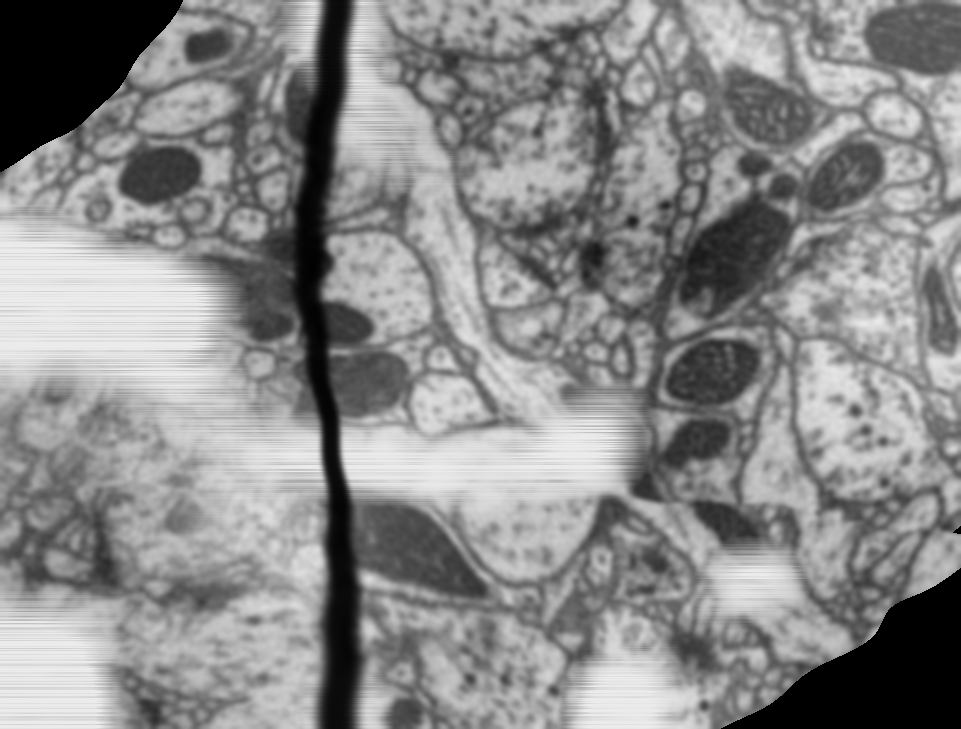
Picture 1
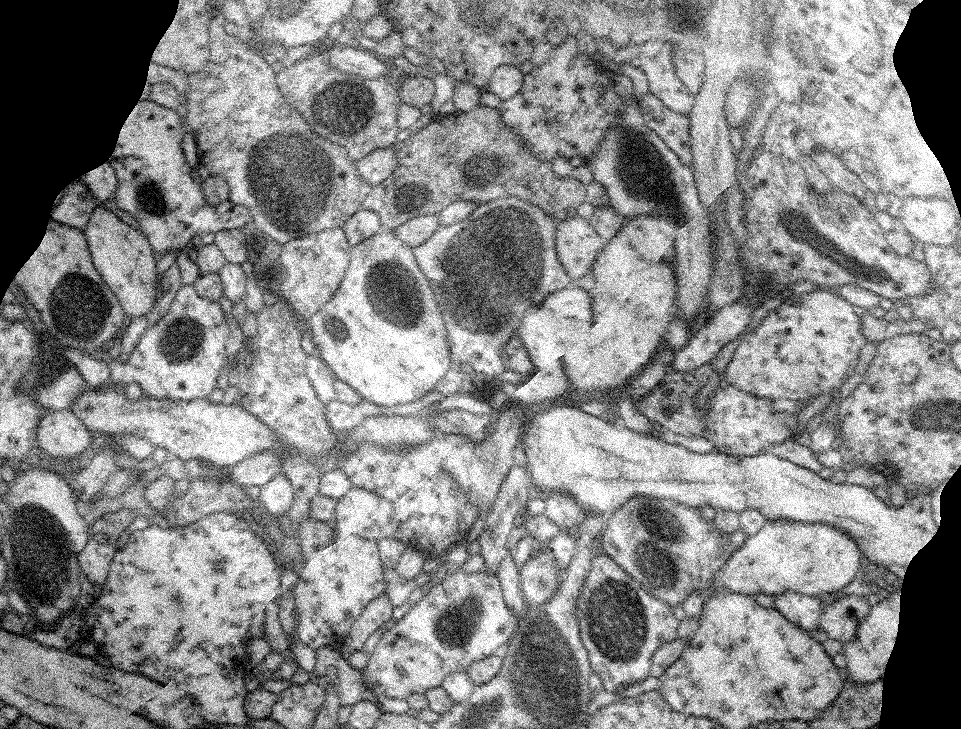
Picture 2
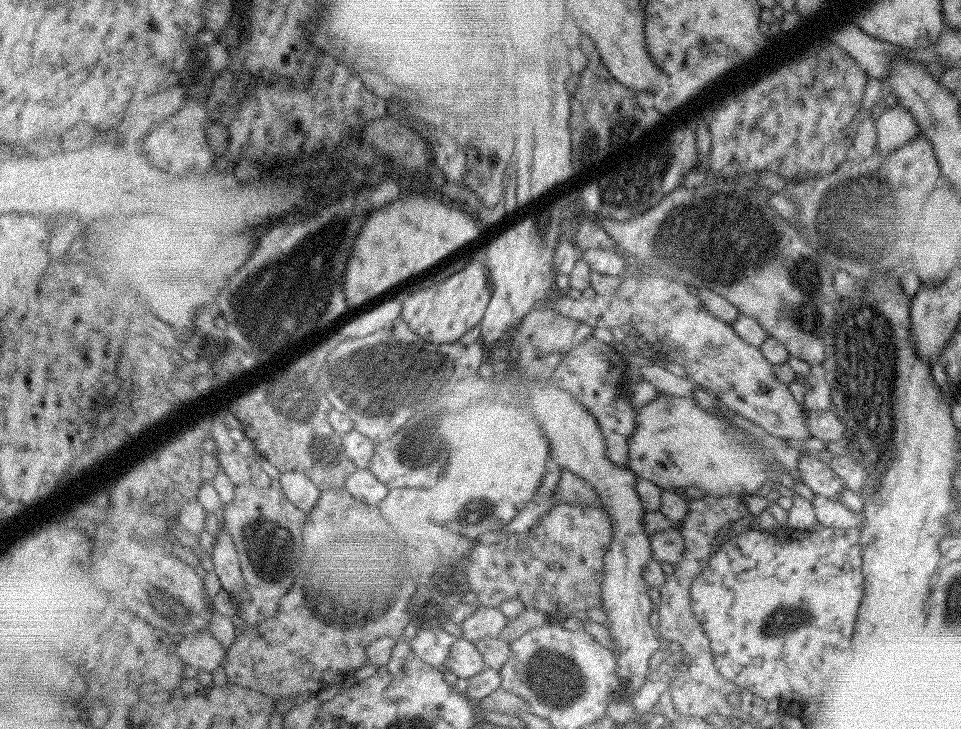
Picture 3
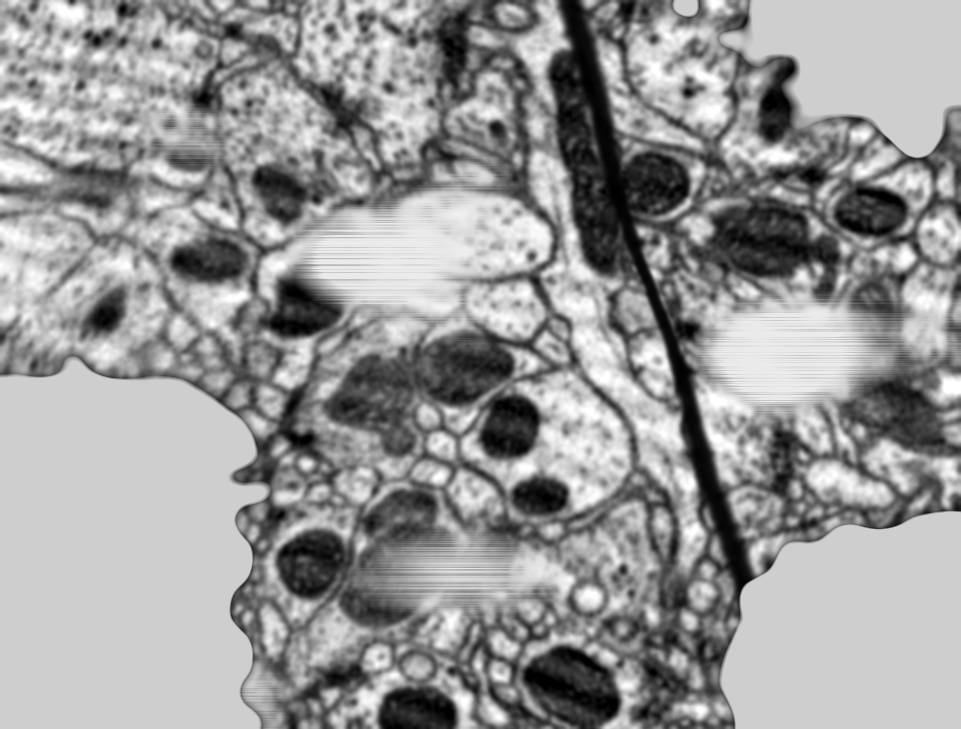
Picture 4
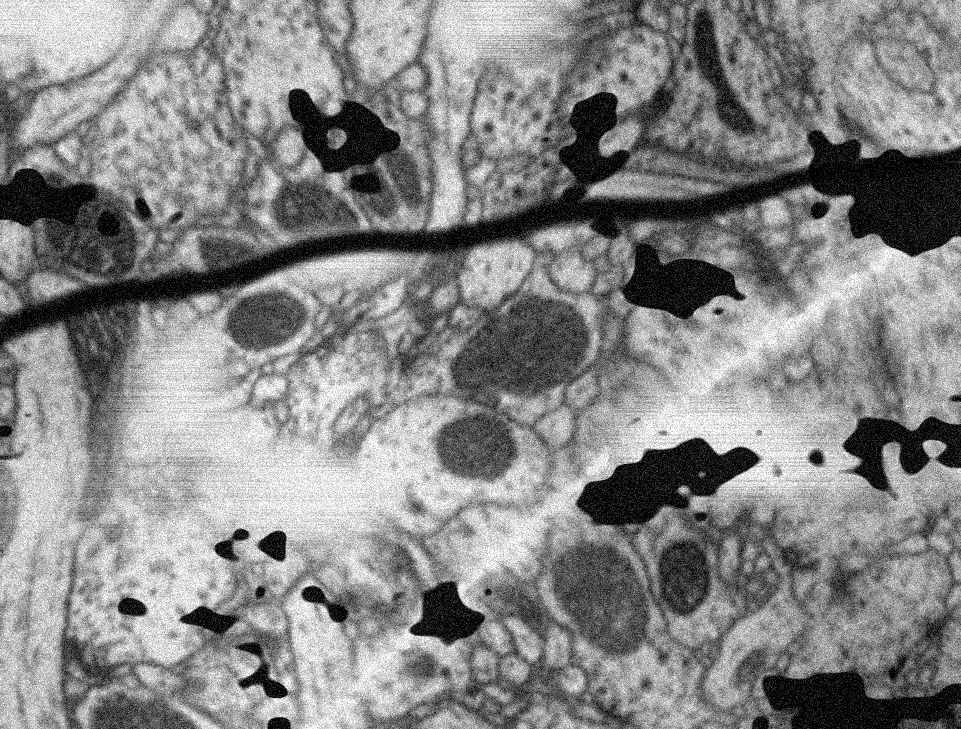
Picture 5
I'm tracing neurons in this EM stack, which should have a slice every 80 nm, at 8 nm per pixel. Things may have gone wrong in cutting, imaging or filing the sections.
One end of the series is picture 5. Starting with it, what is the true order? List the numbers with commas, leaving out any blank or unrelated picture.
5, 2, 3, 1, 4

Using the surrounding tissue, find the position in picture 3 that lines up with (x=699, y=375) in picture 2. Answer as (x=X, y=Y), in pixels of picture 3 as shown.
(x=449, y=129)

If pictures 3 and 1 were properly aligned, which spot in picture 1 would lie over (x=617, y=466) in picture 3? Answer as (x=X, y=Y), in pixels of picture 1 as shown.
(x=439, y=189)

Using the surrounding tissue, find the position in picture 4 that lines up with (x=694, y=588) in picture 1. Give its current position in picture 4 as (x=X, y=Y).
(x=496, y=83)

